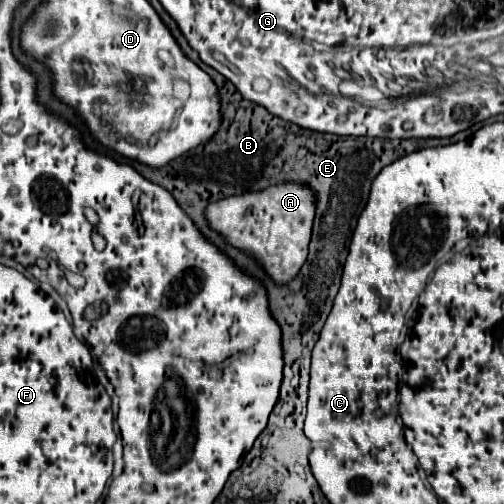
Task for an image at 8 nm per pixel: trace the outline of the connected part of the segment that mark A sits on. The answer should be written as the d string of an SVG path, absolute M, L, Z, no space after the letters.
M278 182L254 194L238 194L234 198L222 198L218 202L212 202L206 208L206 216L210 226L222 232L232 246L256 256L264 264L266 272L274 278L274 282L286 284L298 274L308 256L308 244L312 238L312 224L314 224L314 192L308 190L304 182Z

